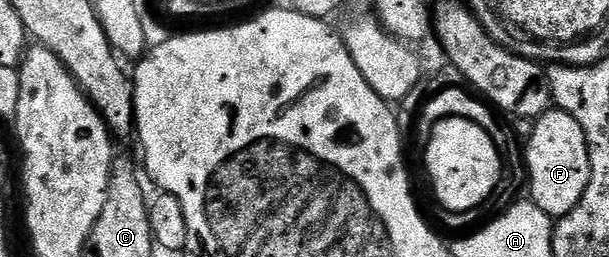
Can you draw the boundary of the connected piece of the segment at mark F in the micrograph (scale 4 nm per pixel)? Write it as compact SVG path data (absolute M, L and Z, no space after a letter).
M551 108L532 123L529 143L523 146L523 165L527 171L528 197L540 210L556 220L567 216L579 204L591 176L589 145L579 120L567 112Z

